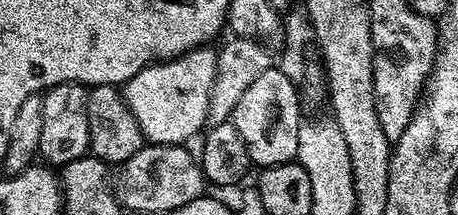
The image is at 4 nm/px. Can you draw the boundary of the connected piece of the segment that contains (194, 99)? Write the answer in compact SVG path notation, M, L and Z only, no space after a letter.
M205 45L178 58L151 62L122 83L122 100L132 112L136 124L140 124L140 132L147 143L180 146L203 133L217 67L218 50Z

